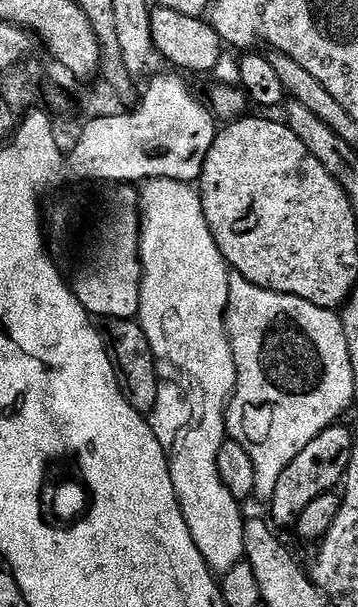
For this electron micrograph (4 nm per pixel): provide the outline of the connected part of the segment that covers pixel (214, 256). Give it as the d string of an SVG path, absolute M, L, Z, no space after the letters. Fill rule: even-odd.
M148 180L140 188L140 227L142 241L139 256L142 257L142 289L140 290L140 310L136 317L142 325L144 334L152 346L159 361L167 360L178 368L183 368L198 383L198 388L206 392L206 401L202 404L202 417L190 424L181 436L176 438L172 455L169 457L172 486L188 522L188 530L196 548L216 574L232 570L232 566L243 563L244 526L247 517L242 516L243 505L224 486L220 478L218 455L226 443L226 409L234 394L238 381L236 362L230 345L230 335L226 332L226 307L230 301L230 278L232 269L220 254L216 238L204 218L201 191L194 184L185 184L179 180Z

